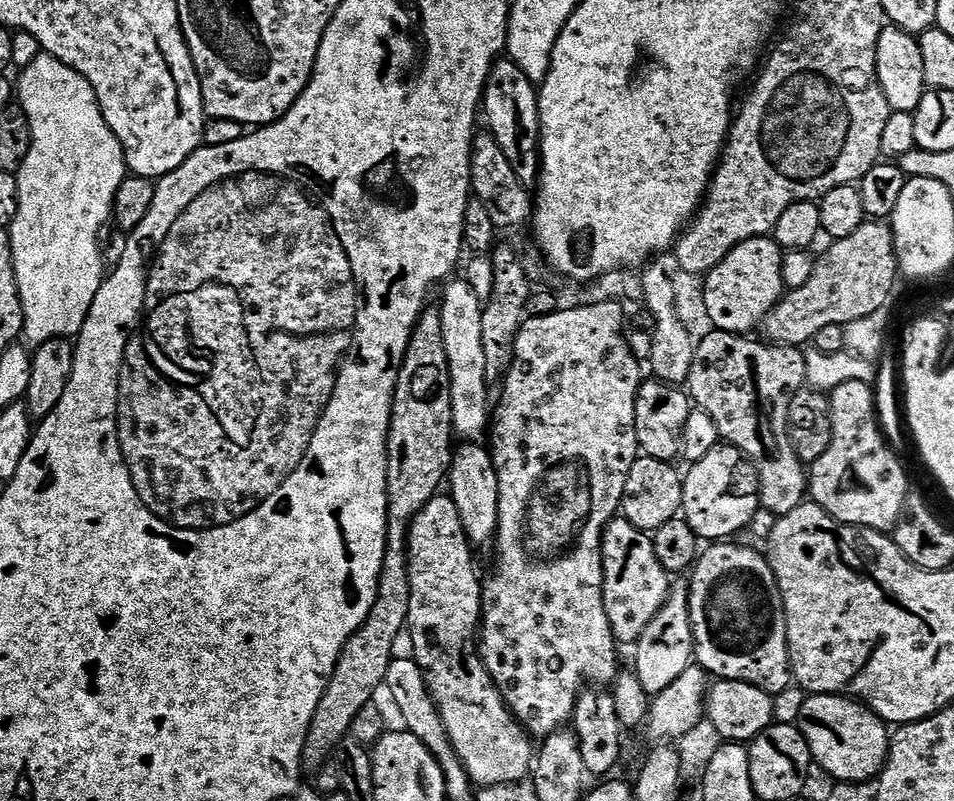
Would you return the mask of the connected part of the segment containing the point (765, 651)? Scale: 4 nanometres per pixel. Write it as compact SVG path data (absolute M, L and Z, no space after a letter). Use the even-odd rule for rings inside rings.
M716 542L701 551L690 572L688 585L689 622L695 644L694 660L706 673L722 680L741 680L777 694L789 691L793 683L788 663L788 639L782 594L774 570L763 551L743 548L736 542Z

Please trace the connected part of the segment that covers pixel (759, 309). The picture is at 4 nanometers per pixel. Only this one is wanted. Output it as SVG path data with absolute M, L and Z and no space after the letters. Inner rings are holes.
M755 236L731 248L703 277L704 308L708 311L711 327L718 331L737 334L751 333L751 328L759 329L767 316L786 293L783 280L783 260L785 253L775 239Z

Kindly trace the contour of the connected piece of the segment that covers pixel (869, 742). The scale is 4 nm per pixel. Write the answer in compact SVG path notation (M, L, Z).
M844 694L809 695L798 727L812 751L812 759L836 782L863 782L879 776L888 762L890 728L871 708Z

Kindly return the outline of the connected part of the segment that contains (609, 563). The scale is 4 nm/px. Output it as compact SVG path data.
M617 518L604 528L604 605L617 643L633 645L668 600L670 573L654 554L651 535L635 528L629 520Z

